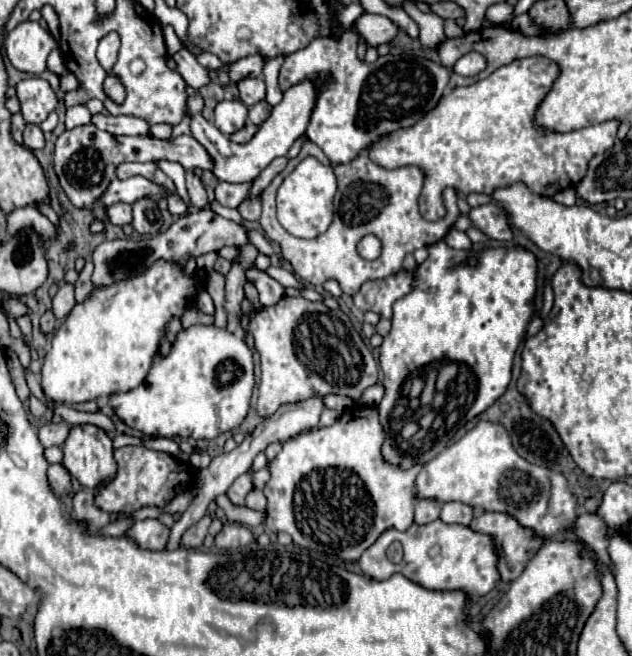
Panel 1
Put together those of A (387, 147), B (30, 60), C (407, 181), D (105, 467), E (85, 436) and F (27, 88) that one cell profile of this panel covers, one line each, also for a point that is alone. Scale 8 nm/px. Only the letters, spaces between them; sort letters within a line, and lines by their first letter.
A
B
C
D E
F

